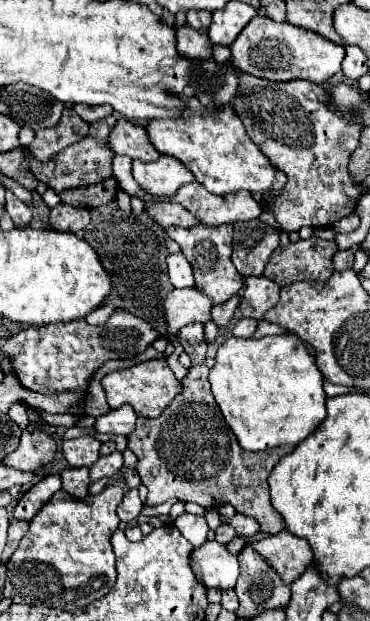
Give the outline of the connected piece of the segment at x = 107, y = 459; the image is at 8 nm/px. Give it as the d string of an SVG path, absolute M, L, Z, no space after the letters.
M113 452L109 456L101 456L97 460L97 464L93 464L89 468L91 472L91 482L97 482L101 478L111 478L111 480L119 480L121 474L119 474L119 468L123 466L123 454L121 452Z

